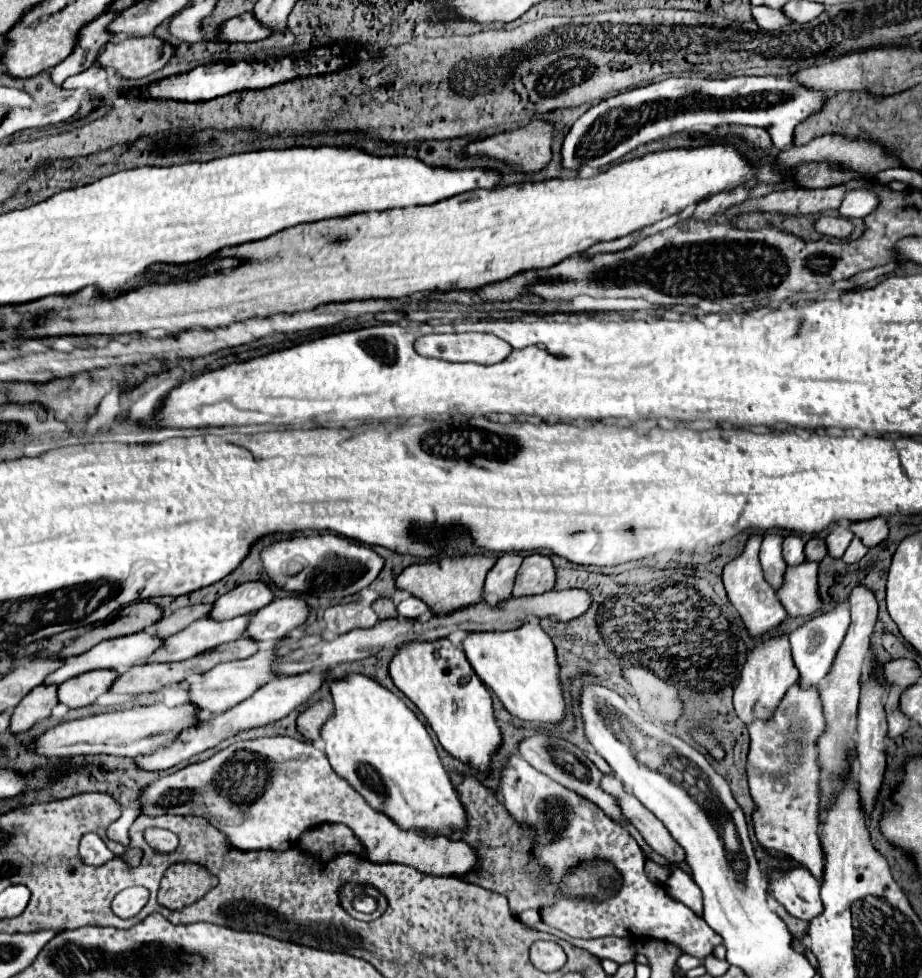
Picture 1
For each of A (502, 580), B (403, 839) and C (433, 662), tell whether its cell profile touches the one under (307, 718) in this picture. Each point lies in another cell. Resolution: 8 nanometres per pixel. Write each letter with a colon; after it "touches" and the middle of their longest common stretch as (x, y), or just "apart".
A: apart
B: touches (310, 741)
C: apart

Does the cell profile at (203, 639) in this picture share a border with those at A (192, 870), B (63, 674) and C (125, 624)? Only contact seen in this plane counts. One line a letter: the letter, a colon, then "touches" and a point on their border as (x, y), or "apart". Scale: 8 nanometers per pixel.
A: apart
B: touches (157, 650)
C: apart

